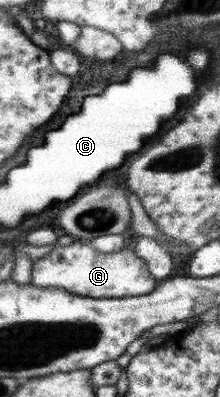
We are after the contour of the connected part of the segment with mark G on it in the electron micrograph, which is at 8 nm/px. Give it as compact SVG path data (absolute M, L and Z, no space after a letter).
M85 241L58 244L50 254L33 262L31 283L36 286L63 288L74 295L88 298L123 298L144 296L153 292L158 280L148 271L146 263L128 248L120 252L102 253Z

